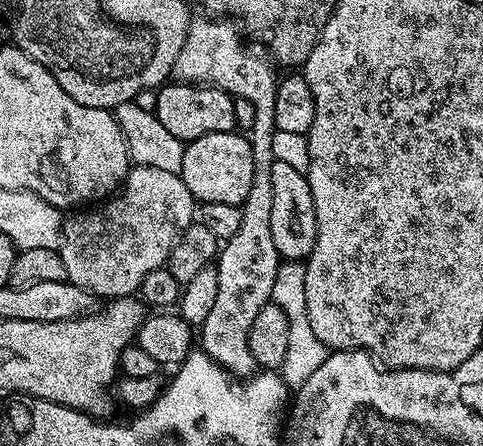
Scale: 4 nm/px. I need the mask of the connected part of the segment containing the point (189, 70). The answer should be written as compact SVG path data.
M202 17L196 18L187 30L185 45L181 45L181 53L177 53L177 61L173 72L174 78L181 83L193 83L204 87L216 87L235 99L253 101L255 106L255 125L253 128L253 185L249 185L249 197L239 207L241 213L241 225L237 233L229 237L221 247L214 264L217 269L217 297L213 301L213 309L209 309L209 317L201 324L197 339L201 342L203 350L215 364L223 368L228 375L242 381L256 374L257 364L253 353L249 349L249 337L253 329L253 321L257 321L257 313L266 303L271 302L273 293L273 281L277 281L277 269L281 257L277 253L277 245L273 245L273 229L269 229L269 216L273 213L273 173L271 165L275 162L273 153L273 132L275 129L275 102L277 101L277 89L279 79L275 75L276 68L266 58L254 55L243 44L244 36L240 28L227 17Z

